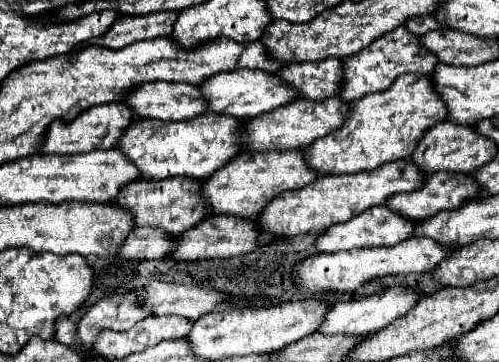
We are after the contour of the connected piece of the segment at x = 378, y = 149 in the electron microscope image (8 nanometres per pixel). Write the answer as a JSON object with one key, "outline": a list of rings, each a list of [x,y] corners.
{"outline":[[[406,74],[406,76],[400,76],[384,92],[366,94],[358,100],[348,102],[348,114],[346,114],[344,124],[338,130],[314,140],[310,146],[304,146],[302,148],[304,160],[320,176],[340,176],[340,174],[356,174],[362,170],[374,170],[386,162],[408,158],[414,152],[422,134],[436,122],[442,122],[444,116],[446,116],[446,108],[442,108],[442,100],[438,100],[438,96],[430,92],[430,74],[426,76]]]}

